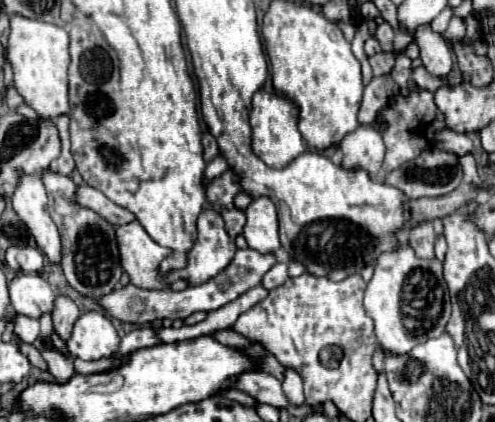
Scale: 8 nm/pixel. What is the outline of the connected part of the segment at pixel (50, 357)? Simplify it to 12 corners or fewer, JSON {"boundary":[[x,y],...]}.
{"boundary":[[42,337],[34,347],[46,359],[48,371],[58,383],[74,375],[72,361],[54,351]]}

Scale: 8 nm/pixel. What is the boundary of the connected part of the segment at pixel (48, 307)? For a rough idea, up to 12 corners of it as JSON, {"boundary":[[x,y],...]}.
{"boundary":[[38,273],[8,283],[20,315],[52,311],[54,291]]}

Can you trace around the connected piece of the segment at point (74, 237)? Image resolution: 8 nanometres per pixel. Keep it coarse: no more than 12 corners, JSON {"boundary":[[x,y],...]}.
{"boundary":[[44,171],[64,277],[100,299],[122,275],[116,227],[74,203],[70,177]]}

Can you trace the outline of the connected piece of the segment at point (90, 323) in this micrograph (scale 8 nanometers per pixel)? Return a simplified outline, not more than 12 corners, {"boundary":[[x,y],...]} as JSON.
{"boundary":[[98,311],[76,319],[66,347],[92,361],[114,353],[120,337]]}

